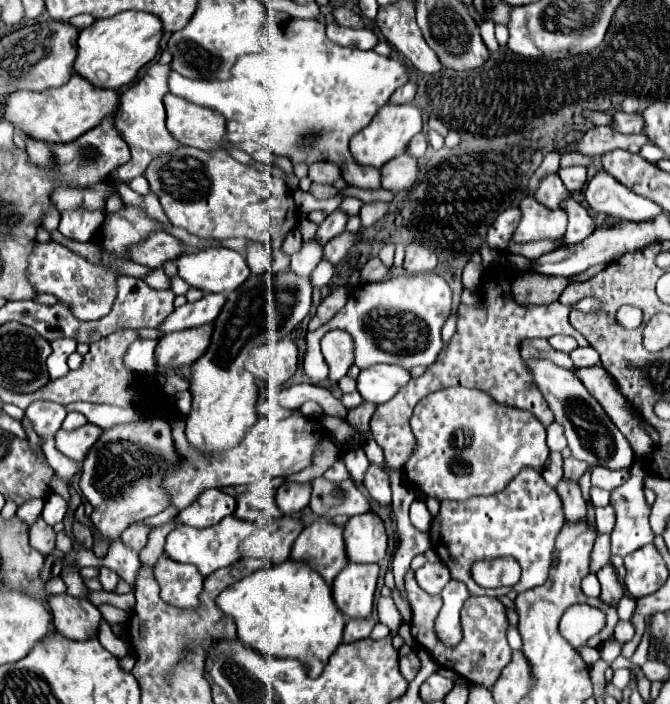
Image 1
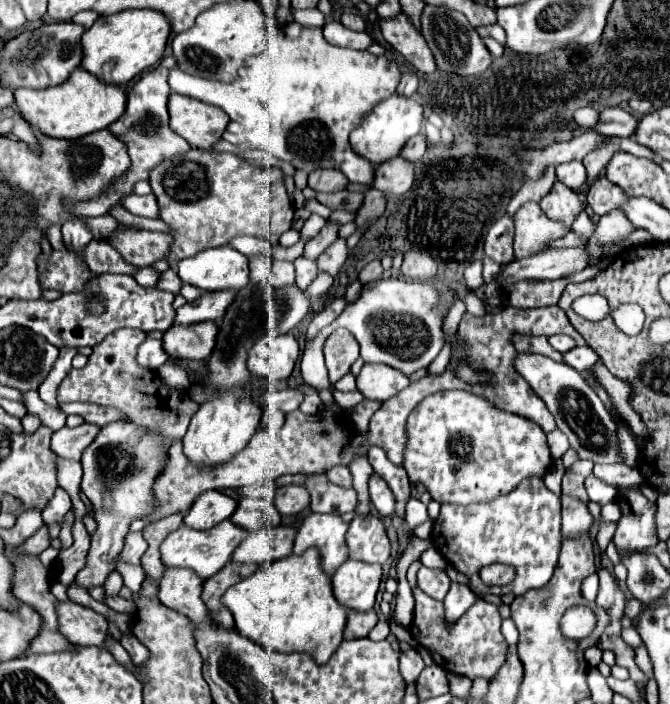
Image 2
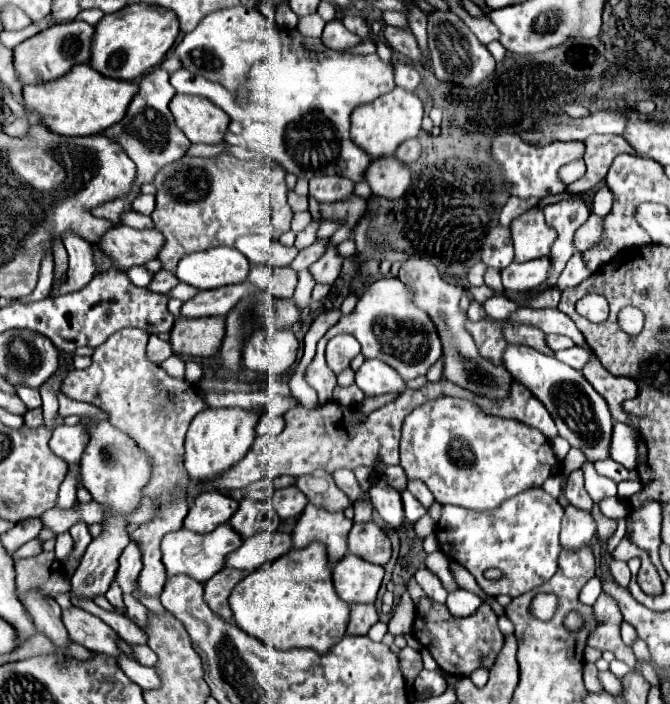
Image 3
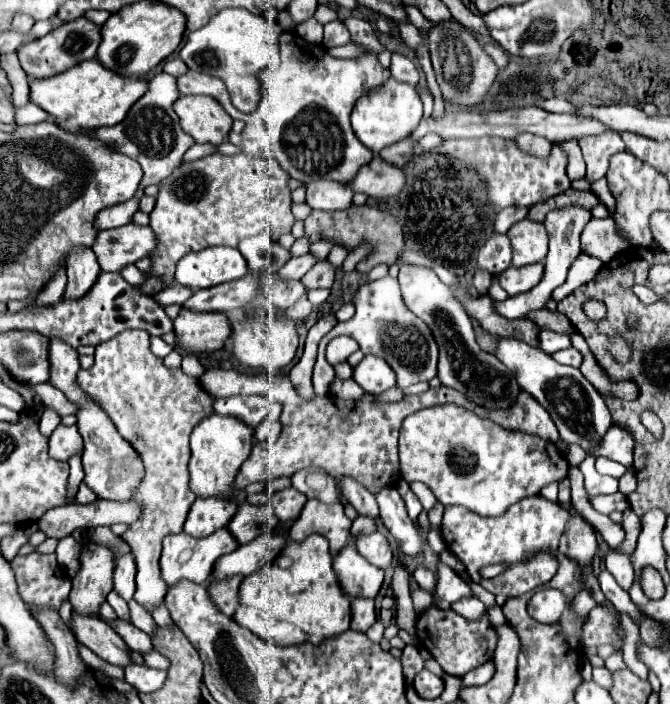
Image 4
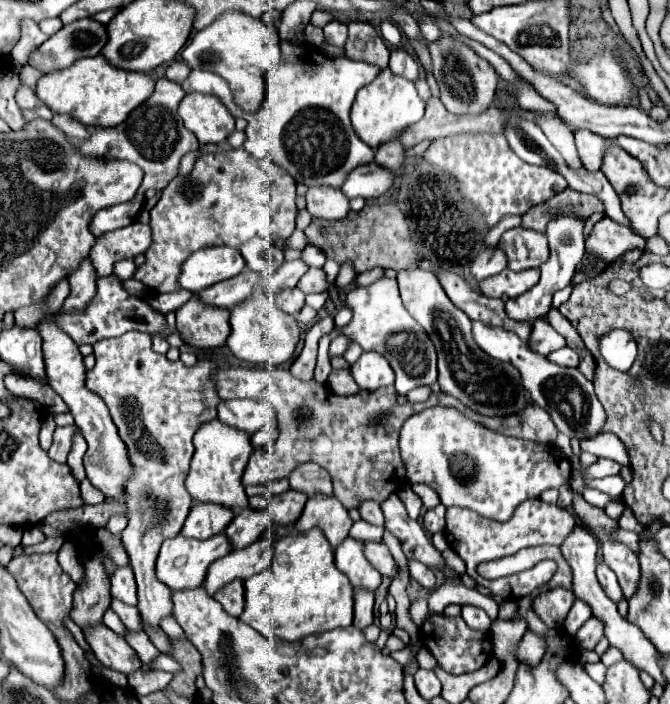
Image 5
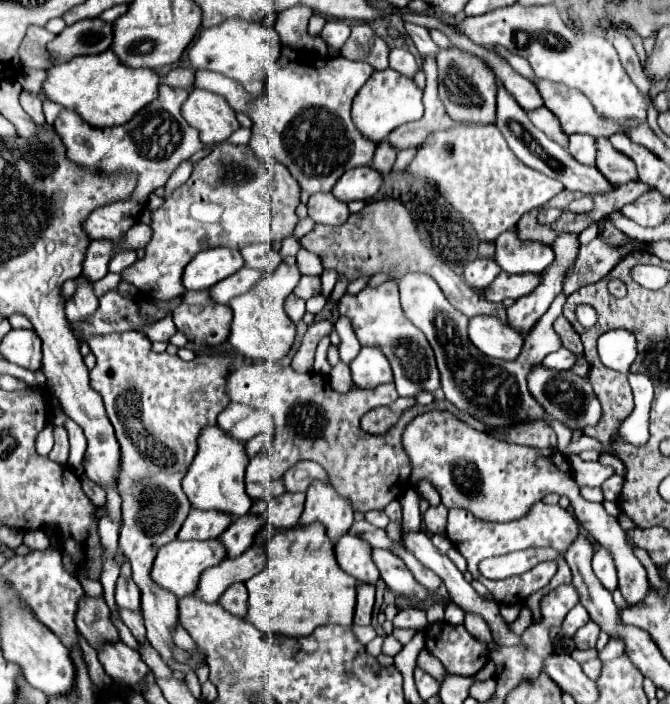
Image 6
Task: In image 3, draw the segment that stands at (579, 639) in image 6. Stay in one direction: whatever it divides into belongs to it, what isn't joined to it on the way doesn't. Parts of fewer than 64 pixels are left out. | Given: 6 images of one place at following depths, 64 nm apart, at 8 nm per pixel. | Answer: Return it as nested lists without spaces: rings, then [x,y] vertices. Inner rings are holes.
[[[602,592],[594,604],[594,614],[598,628],[590,634],[588,646],[598,650],[610,650],[614,656],[630,666],[630,672],[636,672],[636,656],[632,656],[630,646],[624,646],[620,638],[620,608],[612,596]]]

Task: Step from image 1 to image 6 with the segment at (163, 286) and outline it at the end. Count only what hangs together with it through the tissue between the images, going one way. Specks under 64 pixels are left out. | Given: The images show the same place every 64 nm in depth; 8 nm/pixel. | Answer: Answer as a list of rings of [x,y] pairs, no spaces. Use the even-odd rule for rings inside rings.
[[[118,252],[112,262],[110,262],[110,272],[116,272],[116,274],[122,274],[128,266],[132,266],[136,262],[136,252]]]

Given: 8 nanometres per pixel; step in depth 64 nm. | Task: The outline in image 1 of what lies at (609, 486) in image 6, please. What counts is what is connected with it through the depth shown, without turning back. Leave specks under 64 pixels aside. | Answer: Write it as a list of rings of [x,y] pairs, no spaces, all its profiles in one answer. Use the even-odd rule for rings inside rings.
[[[592,488],[592,490],[590,490],[590,500],[592,500],[594,506],[608,506],[608,502],[610,502],[610,492],[600,490],[600,488]]]

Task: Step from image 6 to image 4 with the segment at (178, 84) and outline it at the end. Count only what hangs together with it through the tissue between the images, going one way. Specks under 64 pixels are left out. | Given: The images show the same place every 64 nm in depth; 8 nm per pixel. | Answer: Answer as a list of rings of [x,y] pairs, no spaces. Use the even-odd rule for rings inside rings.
[[[170,58],[170,60],[166,60],[166,64],[164,64],[164,72],[172,74],[174,78],[176,78],[176,76],[182,76],[186,70],[188,70],[188,68],[186,68],[186,64],[184,64],[180,58]]]

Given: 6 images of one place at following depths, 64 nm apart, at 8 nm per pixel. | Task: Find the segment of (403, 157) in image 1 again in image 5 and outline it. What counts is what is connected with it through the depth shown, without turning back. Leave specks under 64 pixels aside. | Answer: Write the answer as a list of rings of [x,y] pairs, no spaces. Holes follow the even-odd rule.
[[[370,162],[350,172],[348,180],[342,186],[342,192],[348,198],[378,198],[392,188],[394,178],[394,172],[388,172],[388,168],[380,168],[380,164]]]

